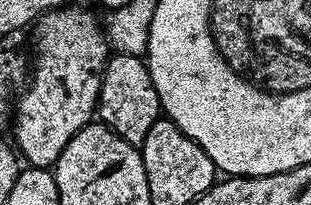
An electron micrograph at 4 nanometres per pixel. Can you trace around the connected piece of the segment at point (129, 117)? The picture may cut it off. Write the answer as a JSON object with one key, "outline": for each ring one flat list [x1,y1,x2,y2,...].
{"outline":[[112,53,107,59,107,67,103,69,97,107,98,121,117,132,117,136,121,136,129,144,142,147,145,136,149,136,149,128,153,128,160,116,157,88,153,88,146,61,137,54]]}

